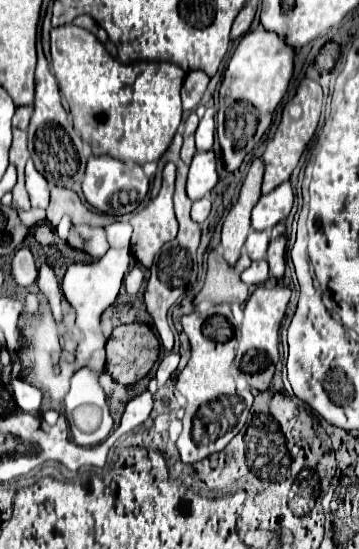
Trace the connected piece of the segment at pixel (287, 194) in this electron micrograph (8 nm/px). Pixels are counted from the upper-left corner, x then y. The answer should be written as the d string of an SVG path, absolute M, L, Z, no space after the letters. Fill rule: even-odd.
M283 183L281 187L273 189L269 195L263 195L259 203L253 209L251 227L257 231L269 229L277 225L281 219L285 219L291 213L293 207L293 189L291 183Z

